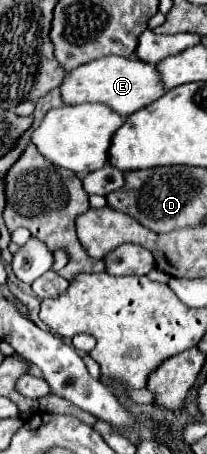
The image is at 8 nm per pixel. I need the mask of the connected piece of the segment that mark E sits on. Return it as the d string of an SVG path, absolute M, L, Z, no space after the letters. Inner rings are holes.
M101 57L91 63L79 65L77 69L69 71L61 85L61 95L67 105L77 105L77 103L105 103L113 111L129 117L135 111L147 107L149 103L157 101L159 97L165 95L165 87L161 81L161 75L155 65L143 63L137 57Z

